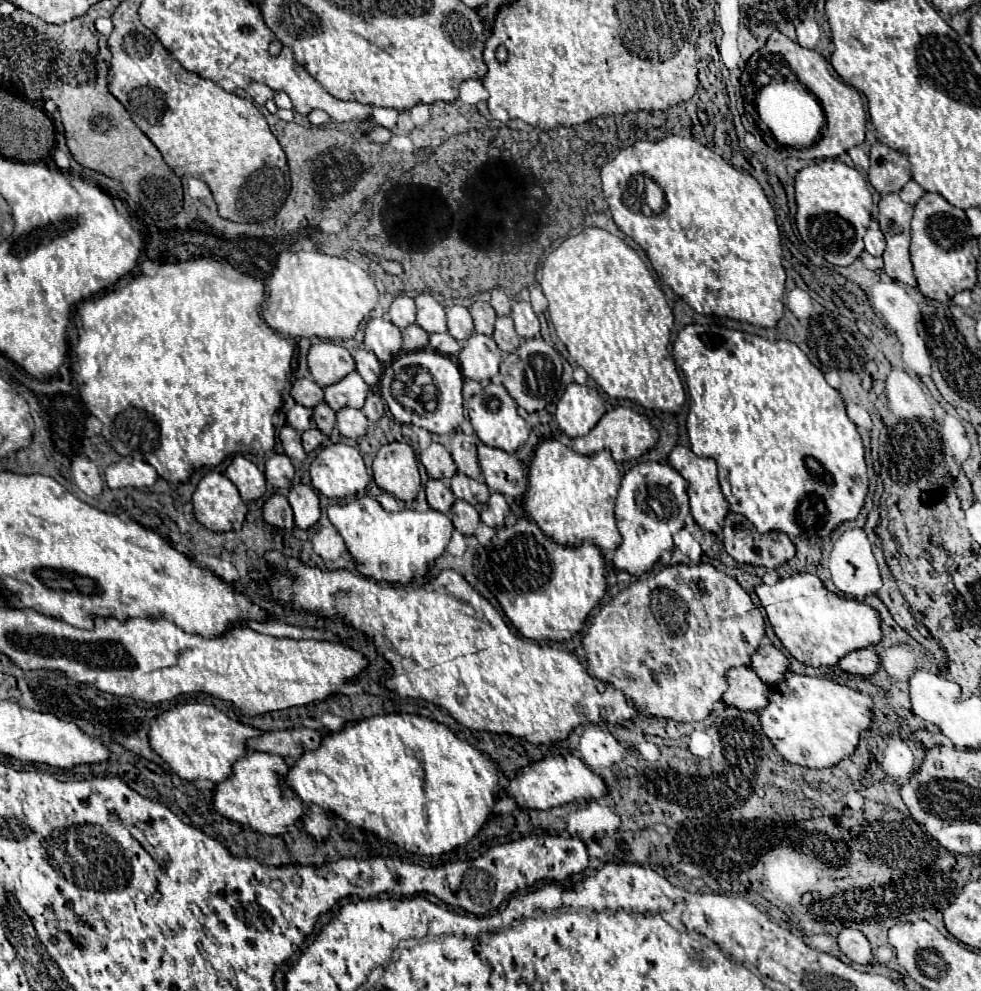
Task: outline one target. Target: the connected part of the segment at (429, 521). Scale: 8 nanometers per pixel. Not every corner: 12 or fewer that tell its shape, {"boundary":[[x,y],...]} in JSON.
{"boundary":[[372,480],[327,508],[361,574],[409,584],[445,552],[451,518],[401,508]]}

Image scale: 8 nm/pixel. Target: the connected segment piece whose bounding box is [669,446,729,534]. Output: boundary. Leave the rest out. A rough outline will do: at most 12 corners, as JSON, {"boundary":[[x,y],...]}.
{"boundary":[[689,446],[669,464],[687,480],[689,506],[705,532],[719,532],[729,504],[717,464]]}

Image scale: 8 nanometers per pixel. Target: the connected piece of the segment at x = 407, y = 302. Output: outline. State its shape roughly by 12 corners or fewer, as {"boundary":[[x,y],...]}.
{"boundary":[[397,296],[391,304],[391,322],[401,330],[415,322],[415,302]]}

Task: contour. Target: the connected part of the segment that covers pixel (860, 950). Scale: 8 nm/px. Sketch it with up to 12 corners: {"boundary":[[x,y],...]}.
{"boundary":[[859,930],[839,934],[841,952],[851,962],[869,964],[871,944]]}

